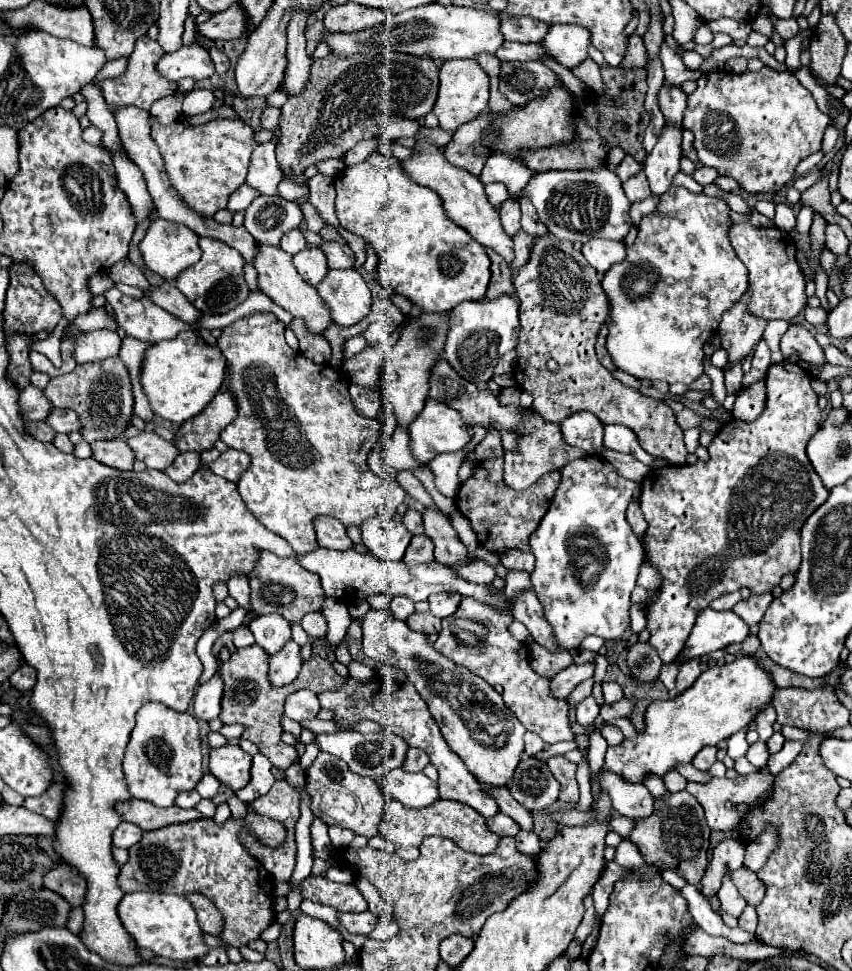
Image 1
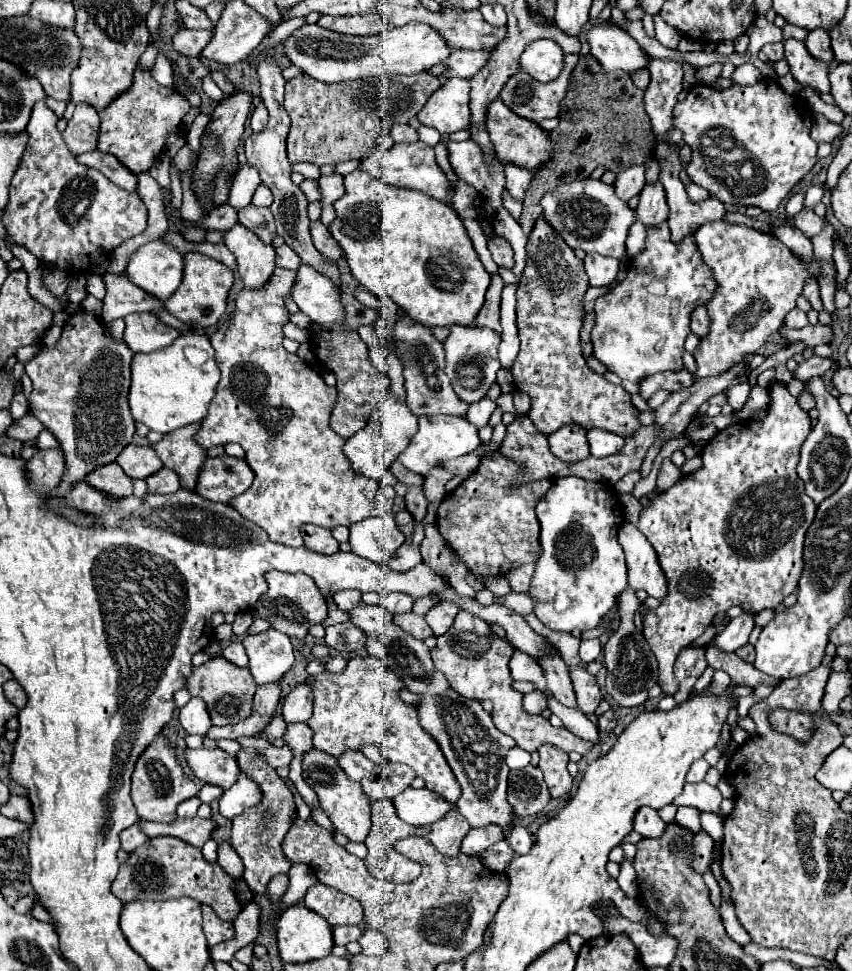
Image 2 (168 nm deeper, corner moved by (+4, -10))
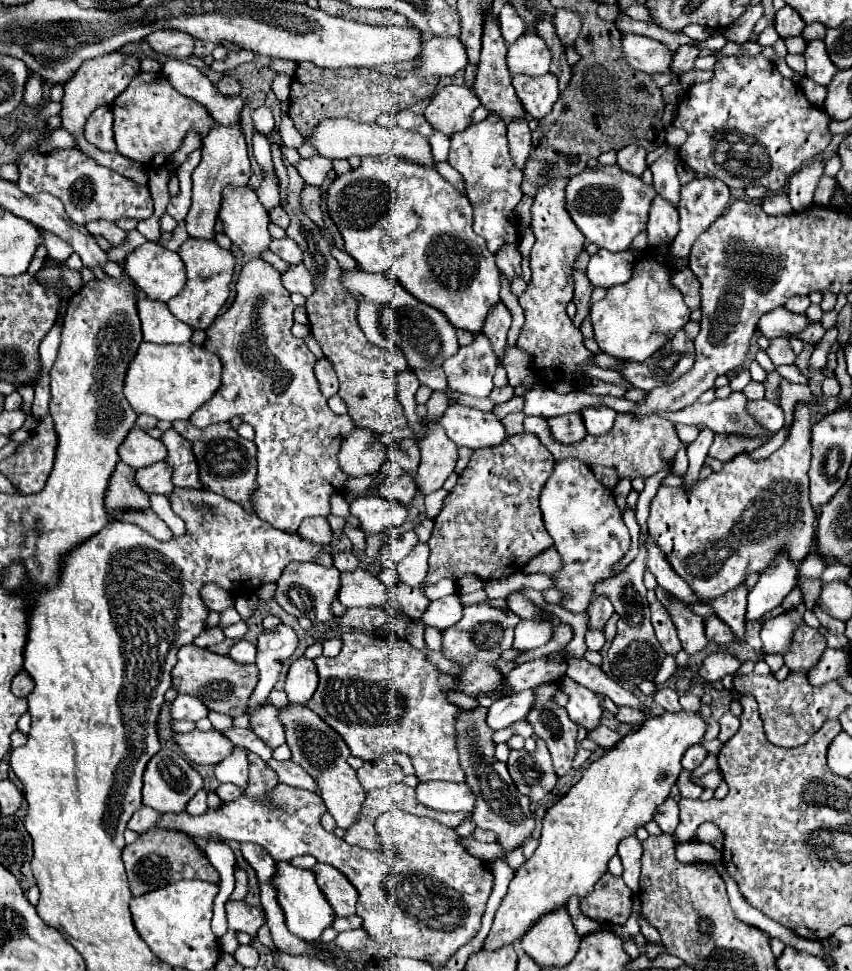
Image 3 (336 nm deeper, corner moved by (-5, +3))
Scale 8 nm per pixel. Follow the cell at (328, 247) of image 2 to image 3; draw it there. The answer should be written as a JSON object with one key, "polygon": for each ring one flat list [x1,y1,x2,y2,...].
{"polygon":[[305,184,301,190,301,210,303,214,307,214,317,226,323,226,323,216,321,216,321,194,317,186,309,186]]}

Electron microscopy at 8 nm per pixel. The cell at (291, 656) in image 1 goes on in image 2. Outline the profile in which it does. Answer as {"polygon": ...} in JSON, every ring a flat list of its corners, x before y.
{"polygon":[[280,681,260,685,254,695,254,713,248,717,248,721,240,721,232,727,212,727,206,737,218,741,218,739,236,739,242,735,246,737,258,735,270,723,272,713,280,701,280,693,282,693]]}

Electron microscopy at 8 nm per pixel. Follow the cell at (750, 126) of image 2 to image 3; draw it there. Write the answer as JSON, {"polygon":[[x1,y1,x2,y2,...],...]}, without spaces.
{"polygon":[[733,54,719,60,713,78,691,86,677,104,675,128,687,132,679,158,697,178,717,178,729,188,763,186,781,192,795,170,821,154,829,140,829,120,763,54]]}

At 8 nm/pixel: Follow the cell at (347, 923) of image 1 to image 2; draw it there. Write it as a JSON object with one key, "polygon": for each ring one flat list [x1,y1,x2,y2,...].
{"polygon":[[338,925,332,927,332,935,336,945,348,945,350,941,358,941,362,937,362,929,358,925]]}

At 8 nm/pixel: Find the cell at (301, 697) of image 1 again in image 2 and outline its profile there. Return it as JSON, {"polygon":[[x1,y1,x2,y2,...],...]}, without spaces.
{"polygon":[[308,685,294,687,284,701,286,723,306,723,312,717,312,691]]}

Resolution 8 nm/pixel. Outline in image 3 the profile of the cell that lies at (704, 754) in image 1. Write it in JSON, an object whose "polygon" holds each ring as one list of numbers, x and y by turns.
{"polygon":[[695,744,695,746,691,746,691,748,687,748,687,752,683,754,683,760,681,760,681,766,685,768,685,770,695,770,703,760,705,760,705,756,707,756,707,750,703,748,703,746,699,746,699,744]]}

